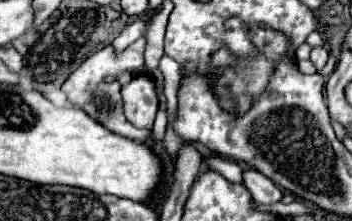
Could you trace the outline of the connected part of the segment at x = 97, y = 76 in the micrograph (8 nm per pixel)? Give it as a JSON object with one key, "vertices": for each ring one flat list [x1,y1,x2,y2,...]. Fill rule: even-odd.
{"vertices":[[143,37,137,39,135,43,131,43,121,53,115,53,113,45,107,45,99,51,95,51,91,57,87,57,63,83,63,91,71,103,81,107,89,117,93,117,95,121,99,121,101,125,105,125,113,133,121,133,123,137,129,137,135,141,147,141,149,133,139,135,137,127,133,127,133,125,129,125,129,121,125,121,125,115,121,109,121,97,119,97,121,87,119,87,117,77,125,71,137,71,143,65,143,51,145,51,145,39]]}

